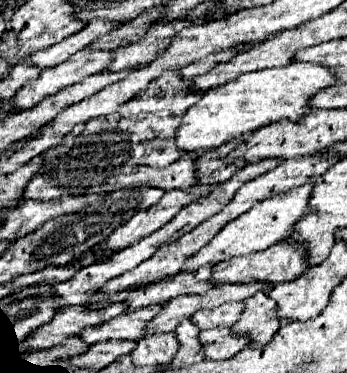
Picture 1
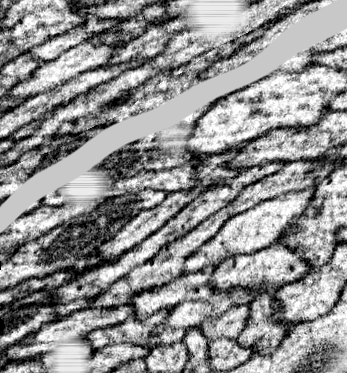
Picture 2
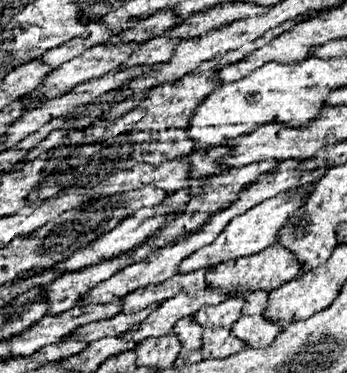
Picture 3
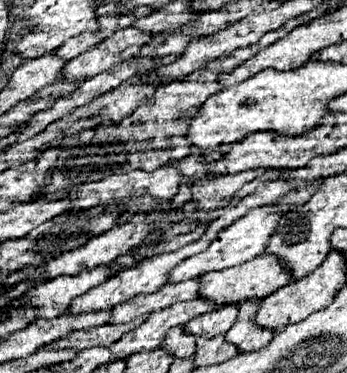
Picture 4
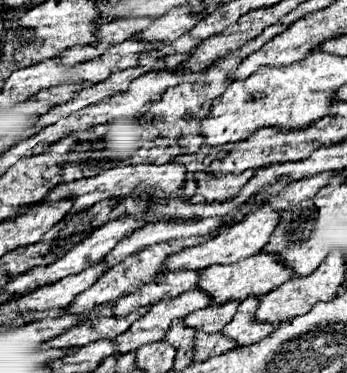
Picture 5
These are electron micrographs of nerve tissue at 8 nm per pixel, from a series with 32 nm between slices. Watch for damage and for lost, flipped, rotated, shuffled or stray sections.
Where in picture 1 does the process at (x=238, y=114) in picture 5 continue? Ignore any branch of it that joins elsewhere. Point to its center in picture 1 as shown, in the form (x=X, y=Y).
(x=258, y=98)

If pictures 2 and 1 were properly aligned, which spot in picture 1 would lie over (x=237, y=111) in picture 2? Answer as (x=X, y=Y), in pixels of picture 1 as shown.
(x=227, y=105)

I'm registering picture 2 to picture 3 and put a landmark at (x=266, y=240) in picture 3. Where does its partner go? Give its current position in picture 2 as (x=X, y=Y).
(x=264, y=241)

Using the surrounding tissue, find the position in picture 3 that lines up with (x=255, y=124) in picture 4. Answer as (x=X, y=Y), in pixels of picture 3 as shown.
(x=259, y=119)

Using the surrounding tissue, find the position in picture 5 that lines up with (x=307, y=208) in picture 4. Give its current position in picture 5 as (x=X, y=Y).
(x=312, y=202)

